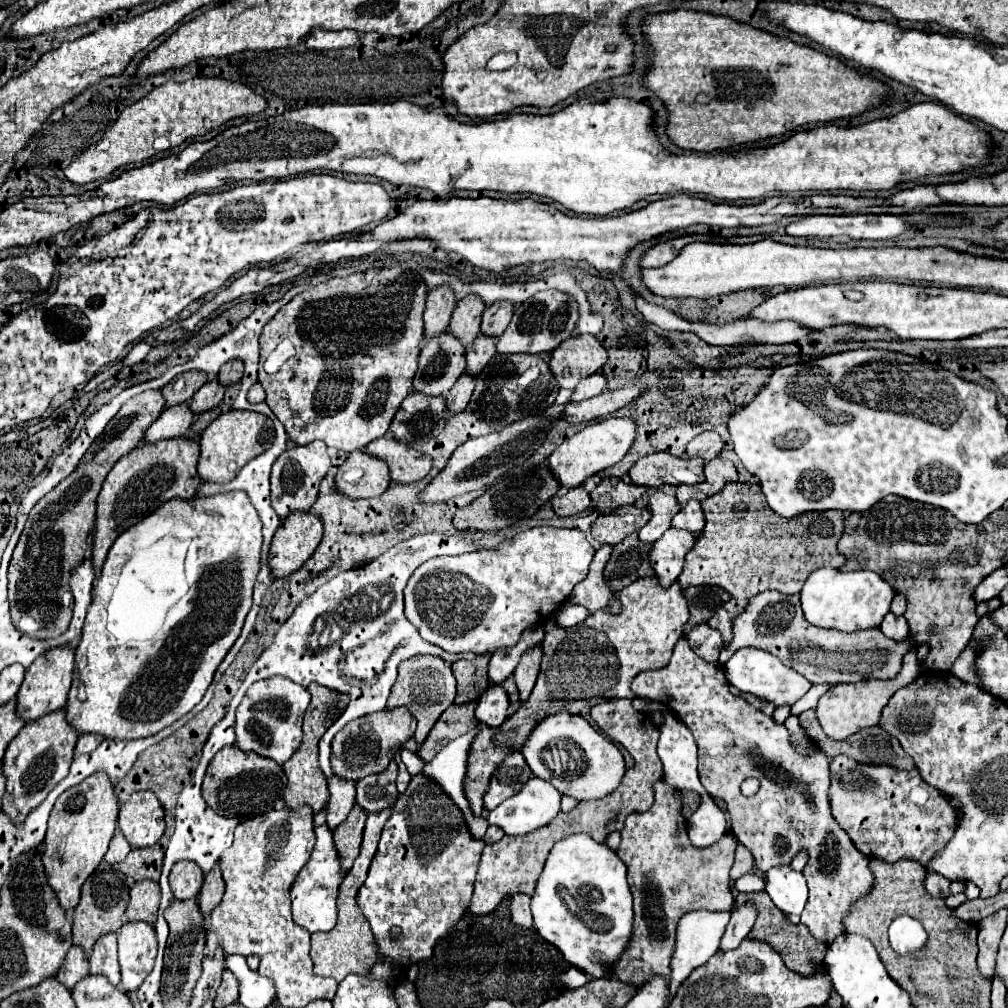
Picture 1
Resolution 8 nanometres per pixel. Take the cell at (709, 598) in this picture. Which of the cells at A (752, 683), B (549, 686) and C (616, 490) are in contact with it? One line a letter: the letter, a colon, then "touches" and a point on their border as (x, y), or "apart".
A: apart
B: touches (688, 612)
C: apart

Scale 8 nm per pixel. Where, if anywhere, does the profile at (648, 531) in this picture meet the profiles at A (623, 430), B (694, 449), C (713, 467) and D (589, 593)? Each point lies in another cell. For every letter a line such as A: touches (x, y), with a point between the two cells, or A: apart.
A: apart
B: apart
C: touches (677, 500)
D: apart

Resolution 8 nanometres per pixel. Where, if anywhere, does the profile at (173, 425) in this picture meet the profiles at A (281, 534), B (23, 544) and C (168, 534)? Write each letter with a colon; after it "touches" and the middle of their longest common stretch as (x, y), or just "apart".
A: apart
B: touches (151, 424)
C: apart

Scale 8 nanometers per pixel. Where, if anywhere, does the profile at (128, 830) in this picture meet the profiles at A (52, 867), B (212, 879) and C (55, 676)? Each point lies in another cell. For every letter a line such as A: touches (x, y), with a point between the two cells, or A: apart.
A: touches (116, 817)
B: apart
C: apart

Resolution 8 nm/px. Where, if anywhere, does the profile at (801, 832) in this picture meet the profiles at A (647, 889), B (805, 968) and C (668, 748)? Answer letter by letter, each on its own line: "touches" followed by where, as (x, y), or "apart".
A: touches (734, 836)
B: touches (812, 935)
C: touches (693, 739)

